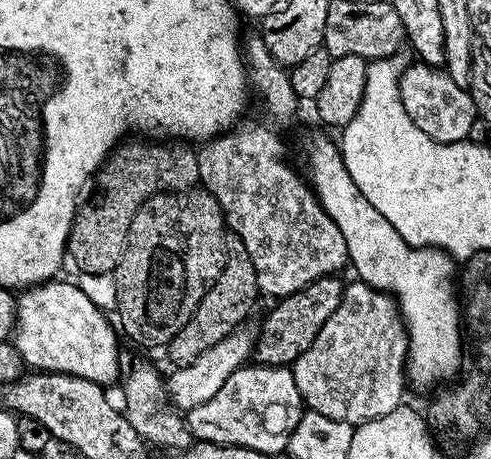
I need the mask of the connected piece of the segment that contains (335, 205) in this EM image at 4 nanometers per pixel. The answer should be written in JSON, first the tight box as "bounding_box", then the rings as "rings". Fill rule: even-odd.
{"bounding_box":[309,135,463,387],"rings":[[[317,135],[309,143],[309,175],[314,195],[323,205],[327,217],[339,225],[339,233],[343,233],[343,241],[347,241],[347,253],[351,267],[357,270],[356,278],[362,283],[371,285],[376,291],[384,291],[397,300],[401,308],[401,317],[405,320],[405,332],[409,334],[409,358],[407,360],[407,379],[410,384],[417,387],[433,387],[444,379],[456,376],[462,370],[461,343],[463,347],[463,307],[458,299],[459,283],[455,278],[455,260],[446,251],[438,251],[436,247],[413,247],[401,236],[359,193],[359,185],[351,181],[351,173],[347,173],[347,165],[341,159],[341,149],[336,142],[333,143],[325,135]]]}

